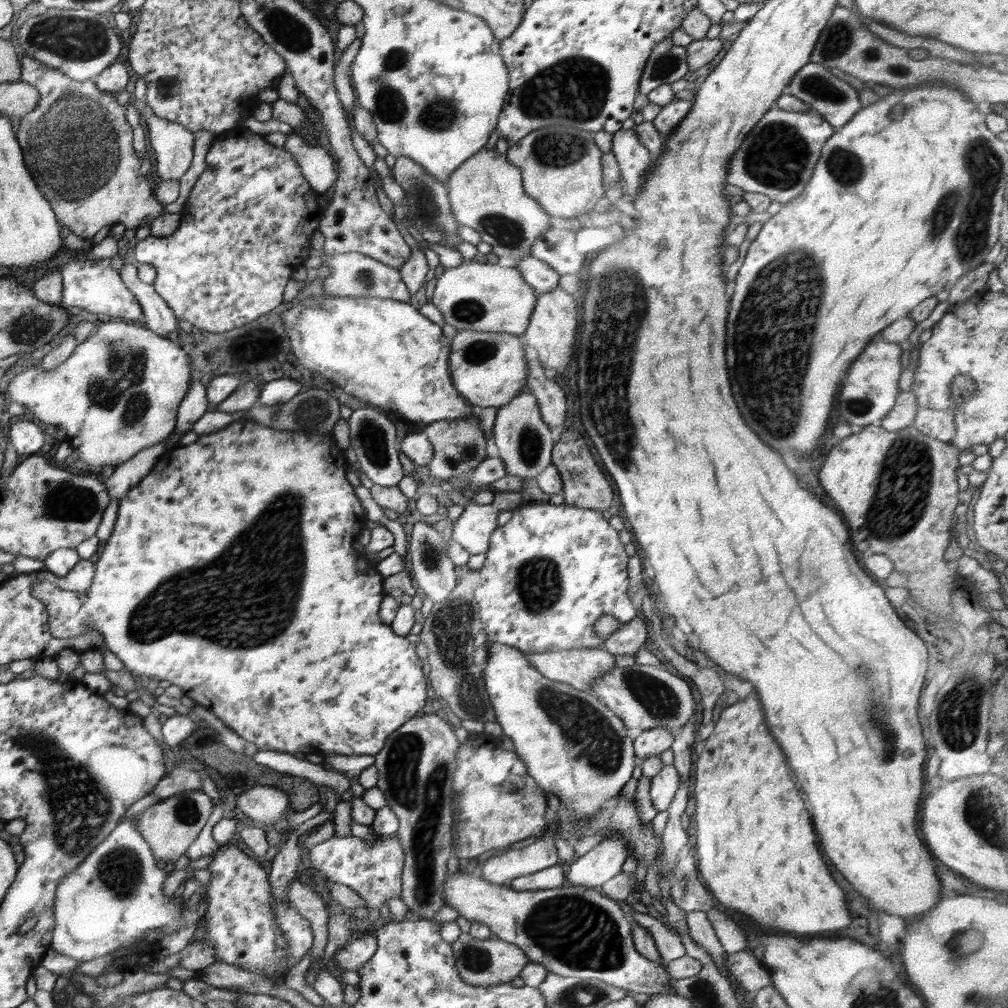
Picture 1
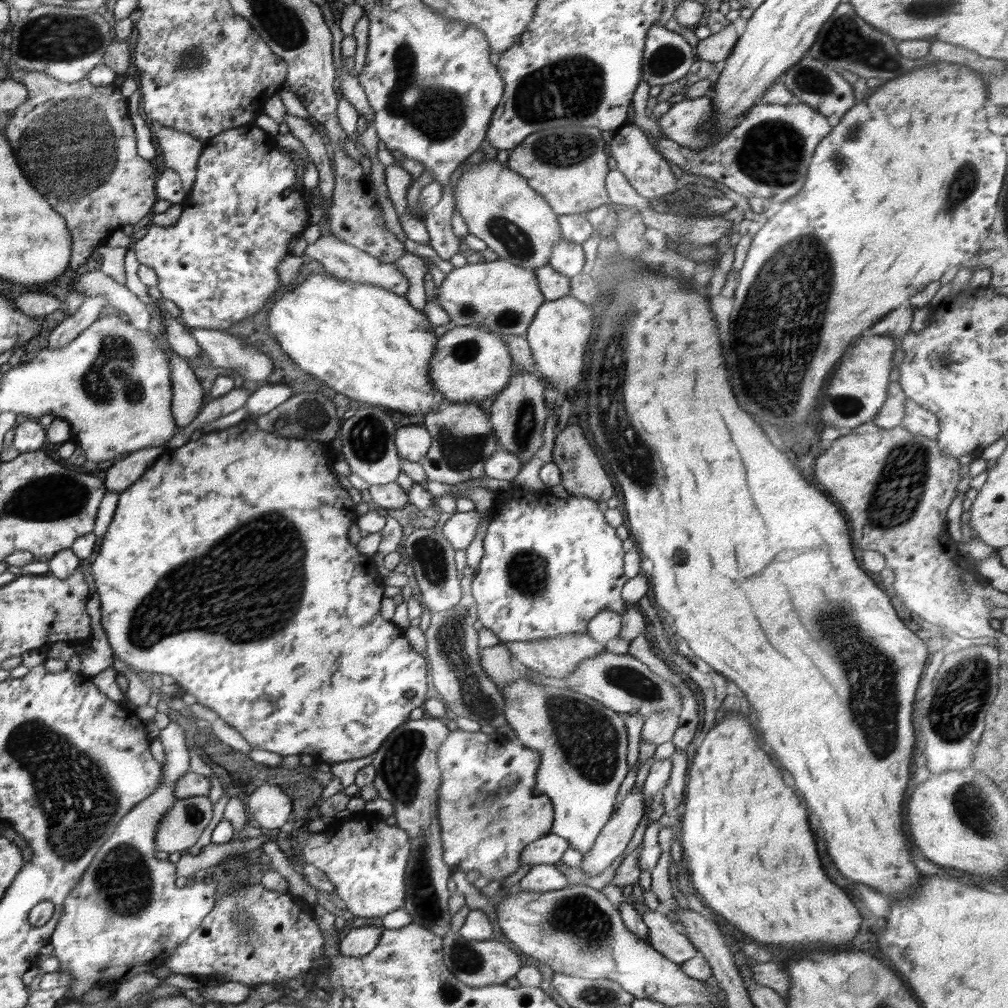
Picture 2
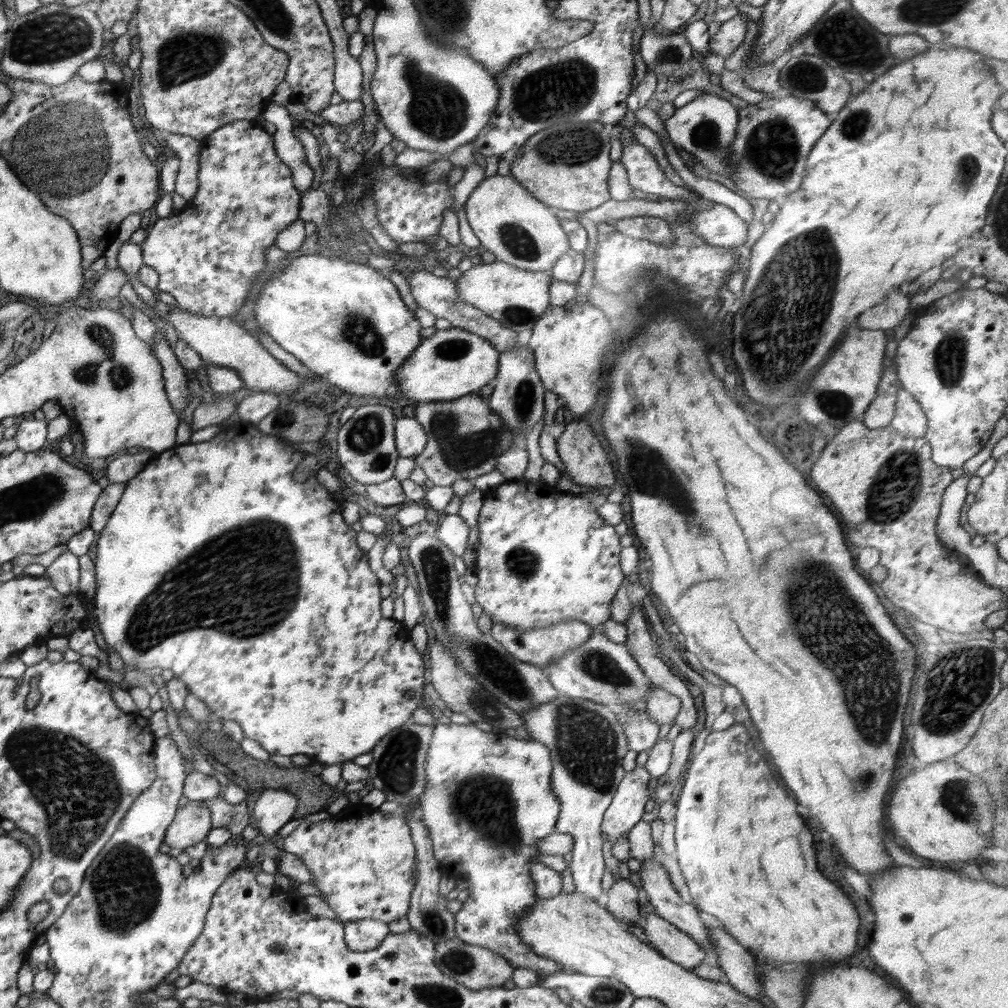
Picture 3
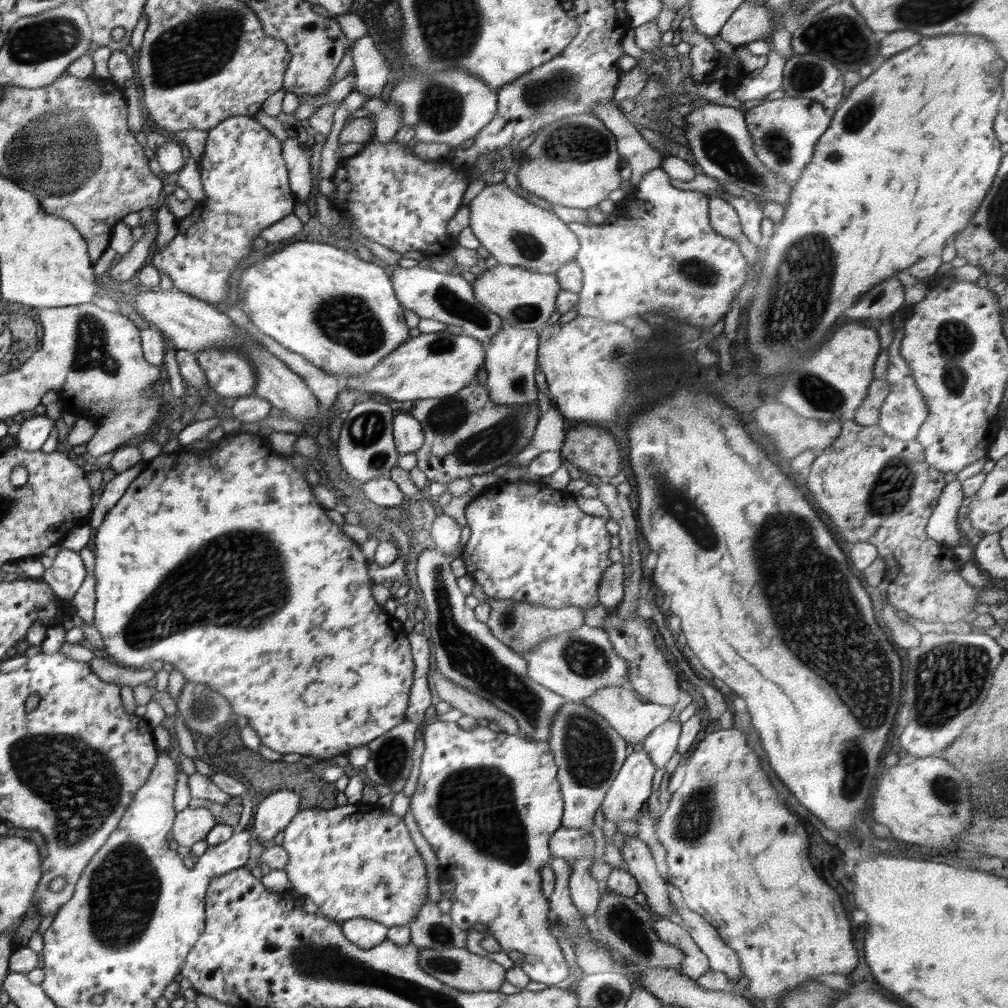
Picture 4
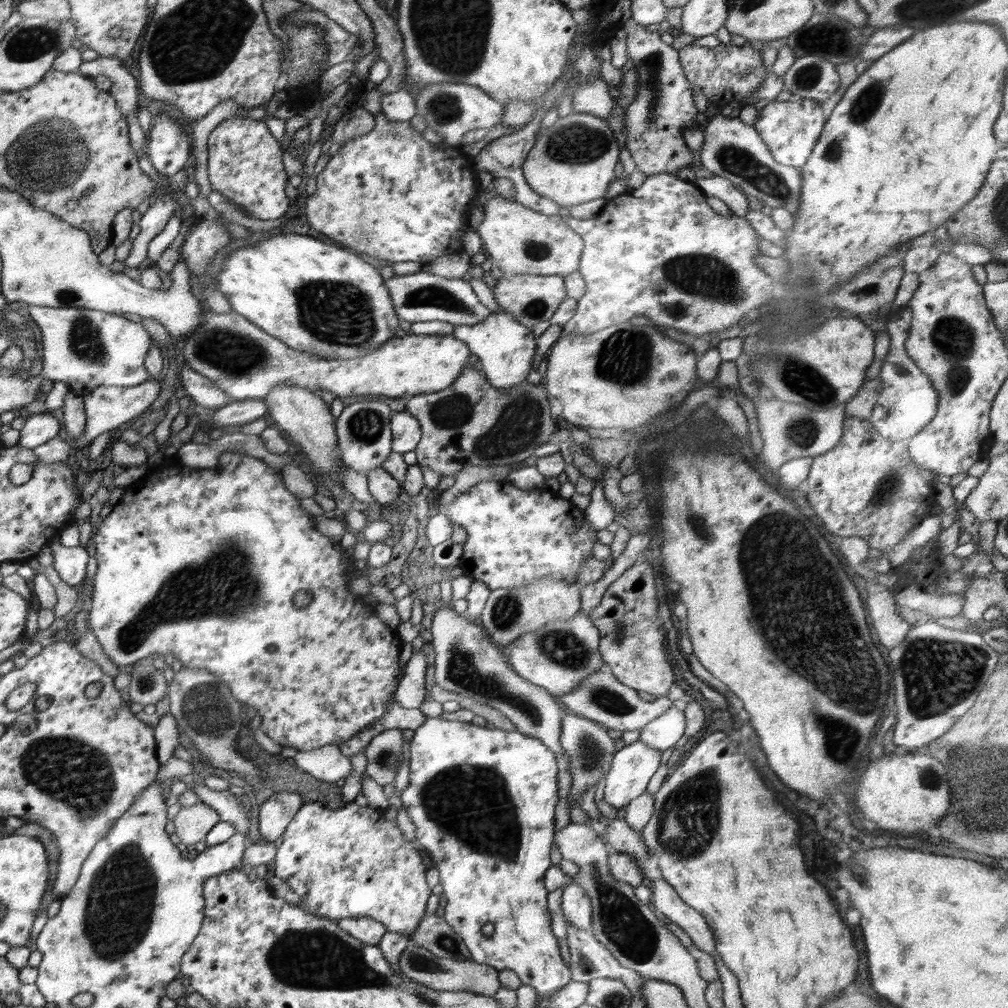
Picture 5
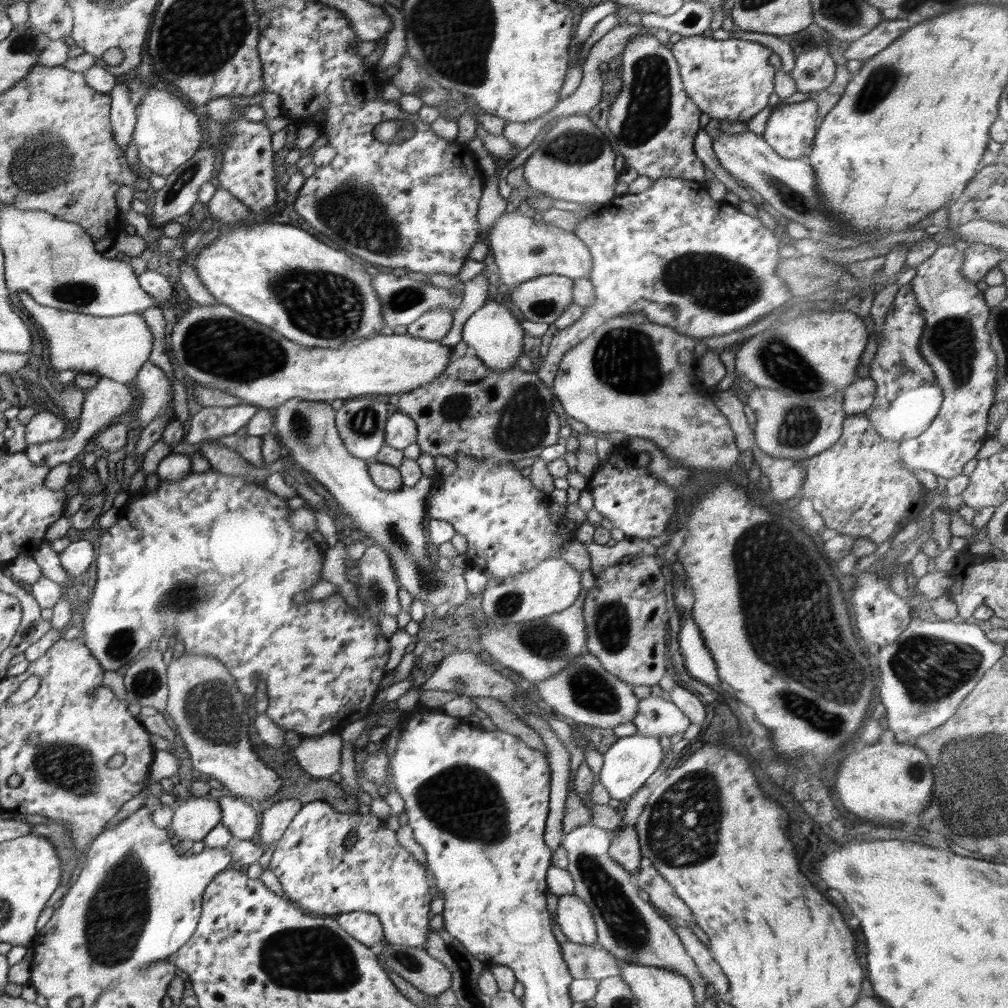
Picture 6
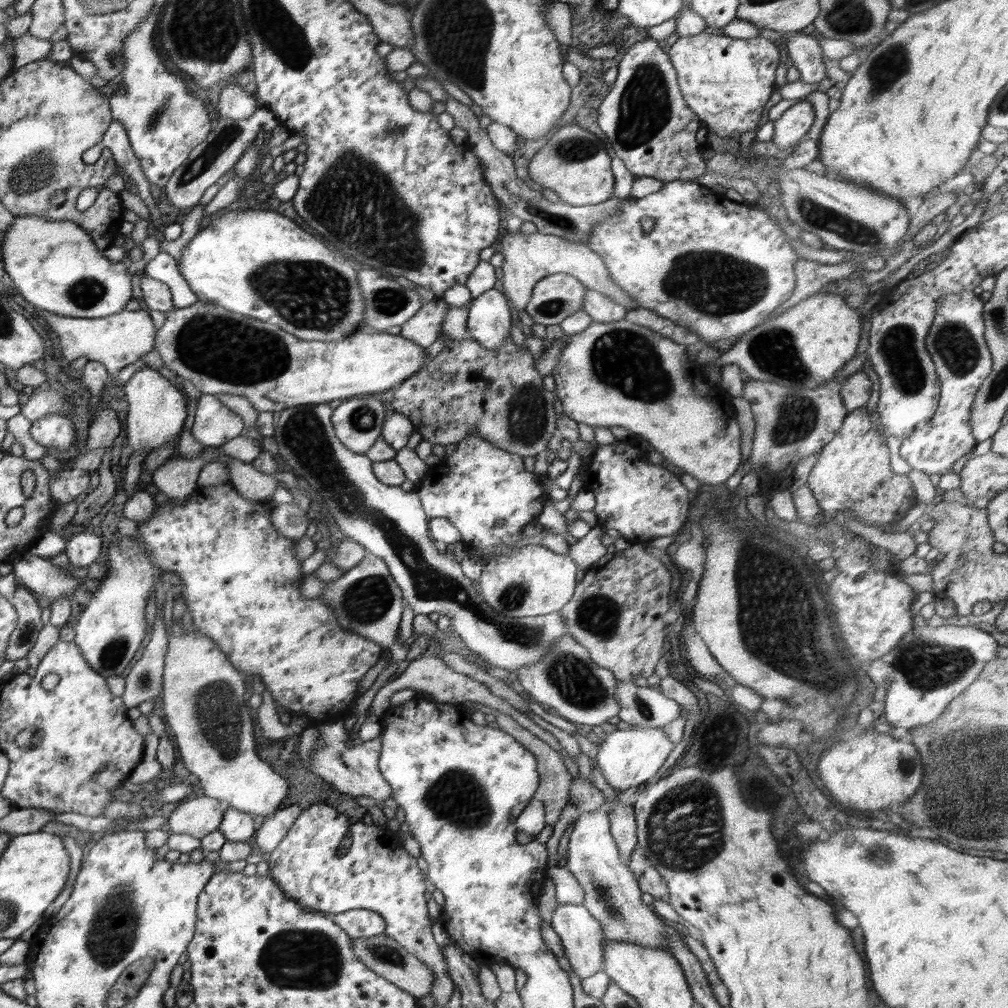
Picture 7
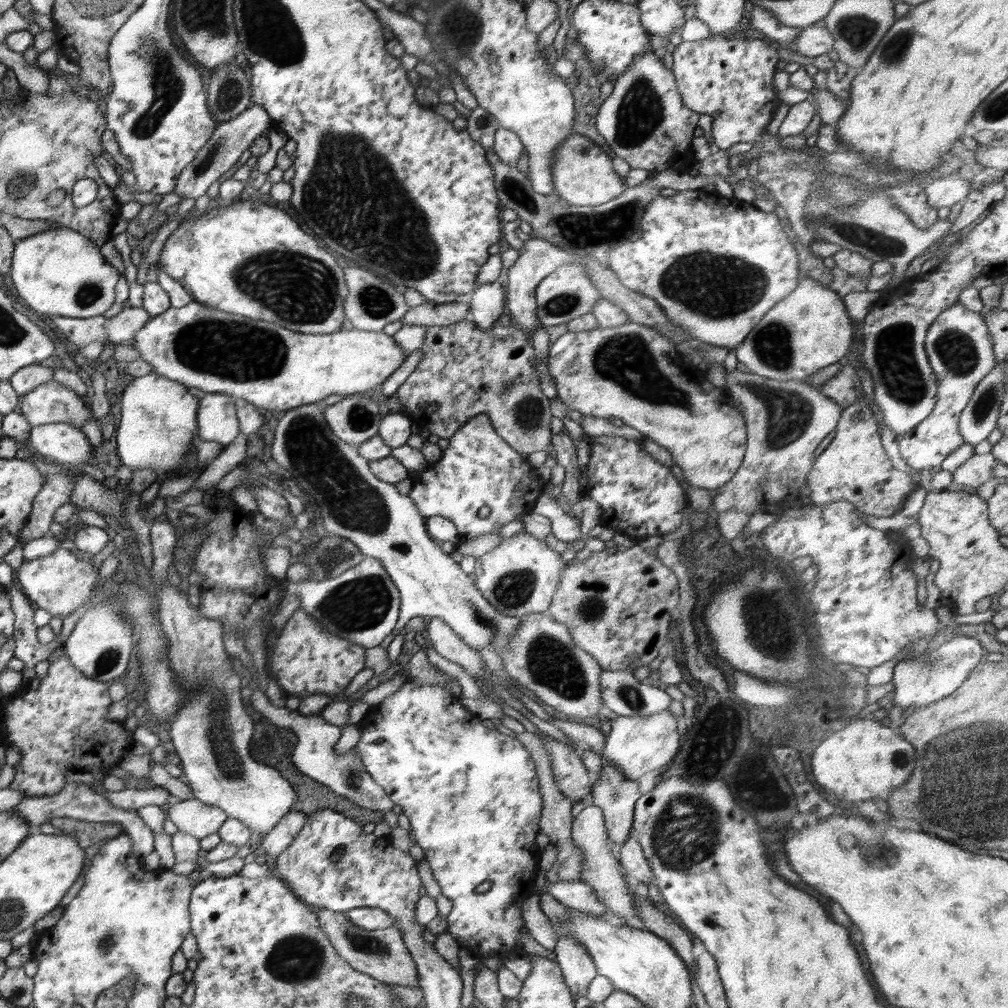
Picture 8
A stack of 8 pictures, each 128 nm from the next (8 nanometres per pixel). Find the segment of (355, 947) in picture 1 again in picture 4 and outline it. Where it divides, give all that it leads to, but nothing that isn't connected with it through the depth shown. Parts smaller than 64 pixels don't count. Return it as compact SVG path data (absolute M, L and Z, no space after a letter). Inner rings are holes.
M351 919L340 922L341 932L348 941L362 949L370 949L387 940L388 927L369 919Z

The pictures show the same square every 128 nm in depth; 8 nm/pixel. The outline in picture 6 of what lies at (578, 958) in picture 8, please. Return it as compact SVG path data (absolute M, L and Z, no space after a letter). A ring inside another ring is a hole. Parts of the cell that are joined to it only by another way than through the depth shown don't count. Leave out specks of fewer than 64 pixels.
M575 893L559 896L556 922L569 944L586 948L598 946L594 918L588 906Z

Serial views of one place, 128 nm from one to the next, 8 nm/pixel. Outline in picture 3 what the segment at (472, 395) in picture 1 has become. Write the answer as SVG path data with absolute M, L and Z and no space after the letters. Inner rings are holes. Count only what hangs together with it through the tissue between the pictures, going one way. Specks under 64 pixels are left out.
M464 329L437 330L424 338L420 346L397 368L397 387L402 400L416 402L444 401L479 393L497 375L499 352L481 336Z

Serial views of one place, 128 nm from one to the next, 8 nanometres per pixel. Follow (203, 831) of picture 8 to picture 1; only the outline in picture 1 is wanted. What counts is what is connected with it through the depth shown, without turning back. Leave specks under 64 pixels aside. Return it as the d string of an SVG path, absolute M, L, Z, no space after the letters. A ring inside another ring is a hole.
M202 790L177 792L137 813L134 823L143 839L150 845L154 858L169 863L185 854L188 846L200 834L212 809L212 798Z

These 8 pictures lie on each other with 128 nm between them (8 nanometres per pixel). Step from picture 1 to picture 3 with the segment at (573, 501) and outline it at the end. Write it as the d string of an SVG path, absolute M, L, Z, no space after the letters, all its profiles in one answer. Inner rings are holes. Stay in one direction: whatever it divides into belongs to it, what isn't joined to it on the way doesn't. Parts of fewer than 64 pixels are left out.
M584 421L572 422L566 425L562 436L557 440L557 450L560 459L564 463L563 474L566 475L574 484L586 487L613 488L617 485L617 480L612 470L608 454L604 452L600 440L597 440L590 425Z

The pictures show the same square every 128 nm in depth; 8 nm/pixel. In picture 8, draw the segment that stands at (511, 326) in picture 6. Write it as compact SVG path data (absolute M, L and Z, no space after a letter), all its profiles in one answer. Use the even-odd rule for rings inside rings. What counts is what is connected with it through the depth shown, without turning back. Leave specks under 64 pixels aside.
M499 280L476 287L468 299L473 321L484 332L492 328L504 312L505 291Z

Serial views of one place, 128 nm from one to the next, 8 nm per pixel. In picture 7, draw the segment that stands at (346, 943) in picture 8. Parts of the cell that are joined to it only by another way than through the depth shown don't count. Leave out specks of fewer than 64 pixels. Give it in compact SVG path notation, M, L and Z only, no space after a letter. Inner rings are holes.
M380 934L364 939L350 939L356 960L376 972L377 976L396 984L396 987L409 992L414 998L420 998L431 994L432 985L434 985L434 976L432 970L428 970L426 964L422 964L412 953L407 952L396 940L388 937L386 934Z

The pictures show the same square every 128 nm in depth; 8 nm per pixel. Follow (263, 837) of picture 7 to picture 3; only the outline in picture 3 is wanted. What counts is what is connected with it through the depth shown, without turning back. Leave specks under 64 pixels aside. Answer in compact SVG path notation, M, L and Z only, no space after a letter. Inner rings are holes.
M264 790L252 808L258 831L272 837L290 820L297 809L297 798L284 790Z

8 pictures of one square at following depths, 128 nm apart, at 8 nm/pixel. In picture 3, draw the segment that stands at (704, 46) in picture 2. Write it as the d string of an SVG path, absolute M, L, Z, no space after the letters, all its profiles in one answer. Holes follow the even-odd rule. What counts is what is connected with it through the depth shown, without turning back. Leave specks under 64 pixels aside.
M743 9L740 14L722 23L710 37L709 51L728 58L744 40L747 24L755 17L753 11Z

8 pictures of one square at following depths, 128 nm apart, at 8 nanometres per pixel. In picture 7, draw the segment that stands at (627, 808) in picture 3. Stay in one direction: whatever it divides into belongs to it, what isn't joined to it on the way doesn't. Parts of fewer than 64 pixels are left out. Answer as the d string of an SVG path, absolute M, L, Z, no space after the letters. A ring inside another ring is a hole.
M623 725L610 733L610 736L599 746L595 763L606 782L617 792L623 792L630 787L645 786L646 780L652 778L660 770L676 744L668 739L668 735L662 731L662 726L648 728L638 725Z

